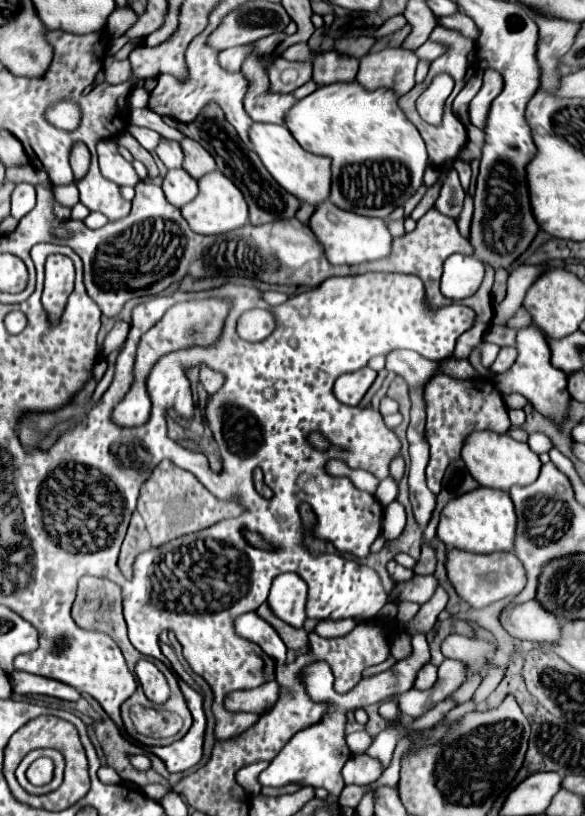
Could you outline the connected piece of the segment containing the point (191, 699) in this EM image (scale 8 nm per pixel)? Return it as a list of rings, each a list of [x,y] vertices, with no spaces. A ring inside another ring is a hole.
[[[179,679],[179,686],[189,704],[189,710],[193,714],[193,726],[185,734],[185,738],[175,742],[175,752],[169,752],[169,746],[163,748],[153,748],[153,754],[157,754],[170,773],[183,772],[190,769],[201,760],[201,748],[203,748],[203,738],[205,738],[205,728],[207,728],[207,718],[203,710],[203,698],[197,696],[197,692],[183,680]]]

